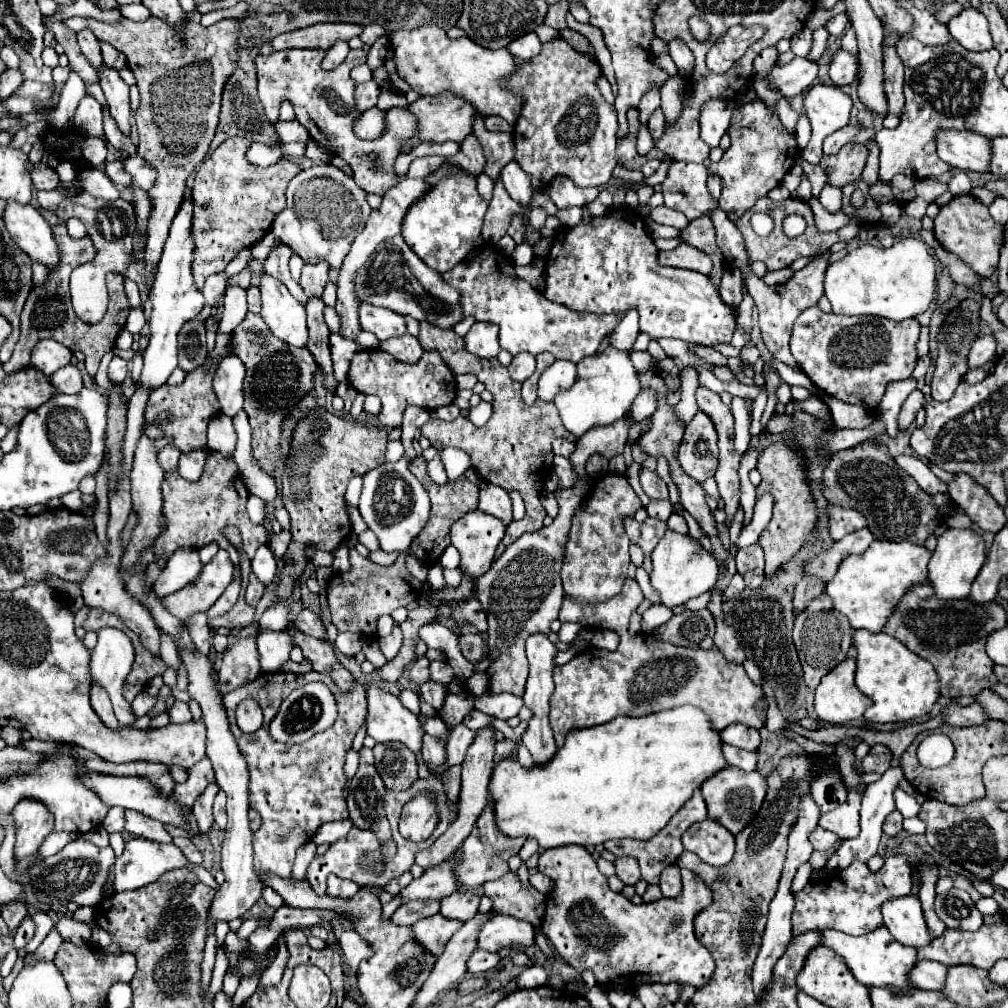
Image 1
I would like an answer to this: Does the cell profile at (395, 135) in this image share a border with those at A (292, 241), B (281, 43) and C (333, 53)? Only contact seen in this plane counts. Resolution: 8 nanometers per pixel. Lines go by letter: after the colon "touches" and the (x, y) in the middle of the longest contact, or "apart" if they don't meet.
A: touches (359, 186)
B: touches (300, 48)
C: touches (336, 66)

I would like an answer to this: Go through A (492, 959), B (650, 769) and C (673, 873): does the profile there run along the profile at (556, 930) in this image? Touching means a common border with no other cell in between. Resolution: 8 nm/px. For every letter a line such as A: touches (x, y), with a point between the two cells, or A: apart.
A: apart
B: touches (564, 845)
C: touches (681, 887)

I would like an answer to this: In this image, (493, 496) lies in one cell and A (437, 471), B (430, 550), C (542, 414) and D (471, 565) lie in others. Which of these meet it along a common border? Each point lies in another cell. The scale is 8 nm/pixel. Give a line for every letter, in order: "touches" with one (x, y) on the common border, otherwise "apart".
A: apart
B: touches (478, 496)
C: touches (496, 484)
D: touches (492, 515)

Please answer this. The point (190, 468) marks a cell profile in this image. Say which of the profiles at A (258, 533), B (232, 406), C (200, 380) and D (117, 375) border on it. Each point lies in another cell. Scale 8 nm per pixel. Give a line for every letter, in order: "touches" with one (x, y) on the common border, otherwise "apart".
A: touches (201, 473)
B: apart
C: touches (193, 449)
D: apart

